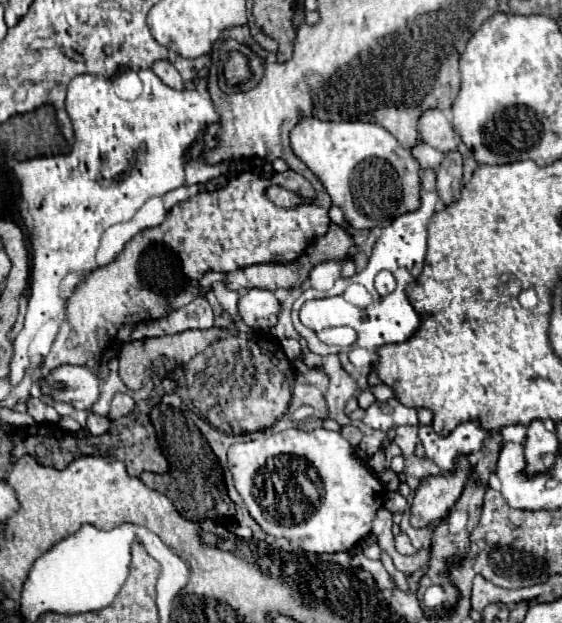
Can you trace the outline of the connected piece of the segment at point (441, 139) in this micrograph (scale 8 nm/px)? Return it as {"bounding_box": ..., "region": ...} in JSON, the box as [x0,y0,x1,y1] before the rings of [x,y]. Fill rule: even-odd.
{"bounding_box":[418,110,460,154],"region":[[[442,110],[424,112],[418,122],[418,130],[420,130],[420,138],[426,144],[430,144],[432,148],[444,154],[450,150],[456,150],[456,146],[460,144],[460,136],[454,132],[452,122]]]}

